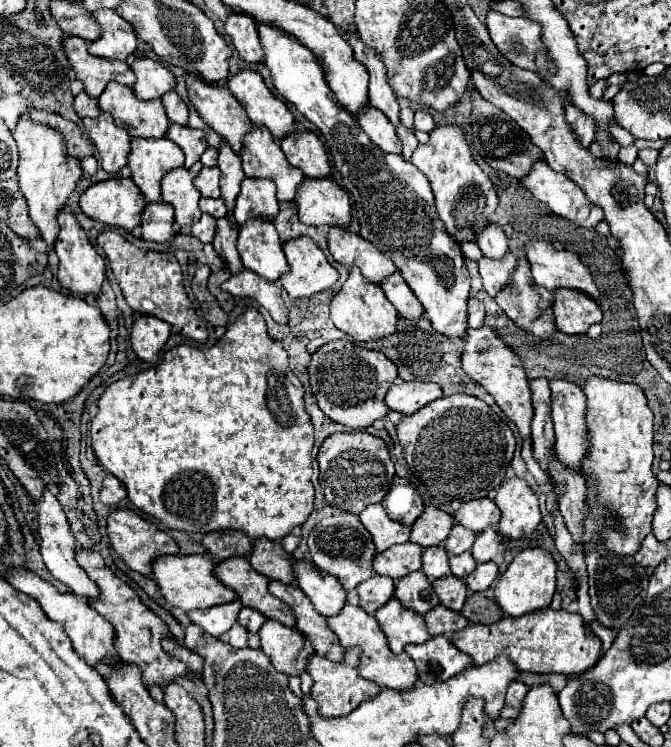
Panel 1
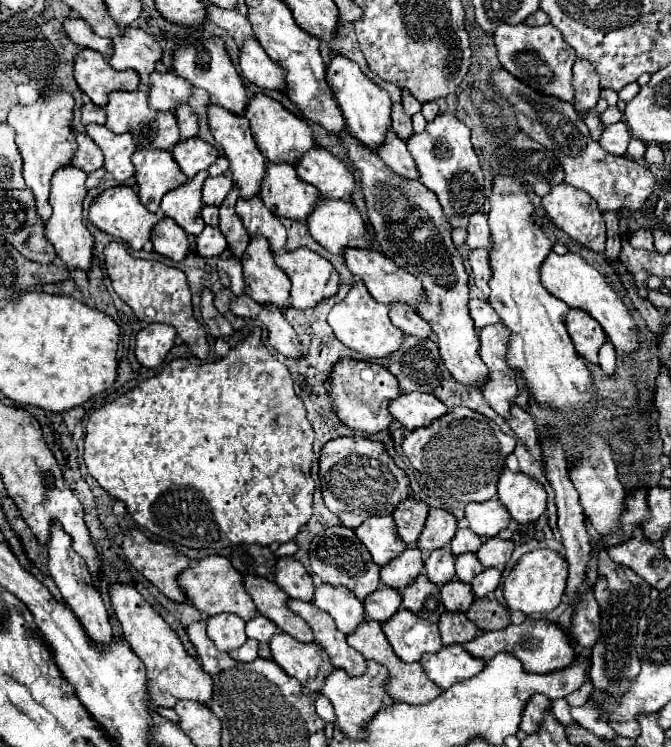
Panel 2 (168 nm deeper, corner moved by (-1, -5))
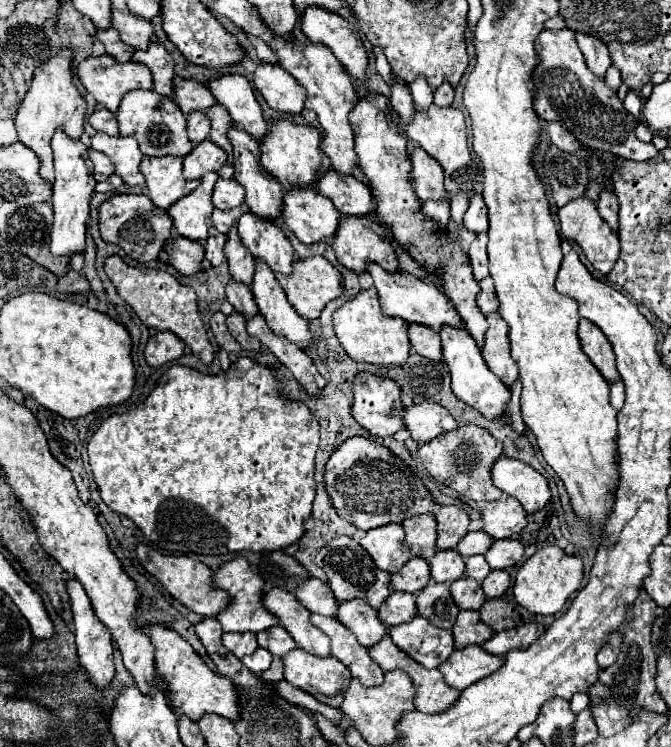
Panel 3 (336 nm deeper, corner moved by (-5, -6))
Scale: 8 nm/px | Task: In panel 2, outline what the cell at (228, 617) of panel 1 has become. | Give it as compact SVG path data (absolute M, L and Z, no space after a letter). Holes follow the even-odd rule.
M214 615L206 619L206 633L220 651L238 649L246 641L244 621L238 615Z

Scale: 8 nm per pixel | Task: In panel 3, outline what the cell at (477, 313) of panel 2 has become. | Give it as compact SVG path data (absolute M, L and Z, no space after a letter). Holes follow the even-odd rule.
M484 278L480 280L480 296L478 296L478 306L484 314L490 314L490 312L496 312L498 310L498 300L496 300L496 292L494 292L494 282L492 278Z

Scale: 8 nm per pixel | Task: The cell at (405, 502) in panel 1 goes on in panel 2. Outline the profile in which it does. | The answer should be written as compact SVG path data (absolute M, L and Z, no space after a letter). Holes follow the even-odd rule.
M412 497L398 503L392 517L396 519L398 535L402 537L404 543L416 543L416 539L424 527L424 521L426 521L426 513L428 513L426 503L416 501Z

